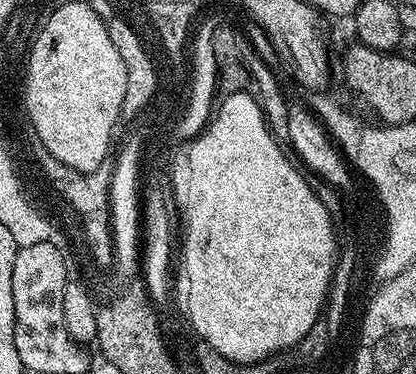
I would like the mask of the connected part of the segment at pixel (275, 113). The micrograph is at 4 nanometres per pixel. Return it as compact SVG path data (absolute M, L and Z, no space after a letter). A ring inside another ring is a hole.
M229 26L227 30L221 31L219 36L212 42L212 49L215 55L215 66L217 68L217 87L223 88L223 93L248 92L257 99L258 105L262 108L262 114L266 117L266 123L270 126L270 133L274 135L274 140L281 146L283 152L293 153L294 148L292 138L289 137L289 112L290 108L286 100L282 97L282 92L278 89L278 84L274 81L274 76L270 73L271 65L263 60L254 50L254 45L250 43L247 33L237 32L234 26Z

